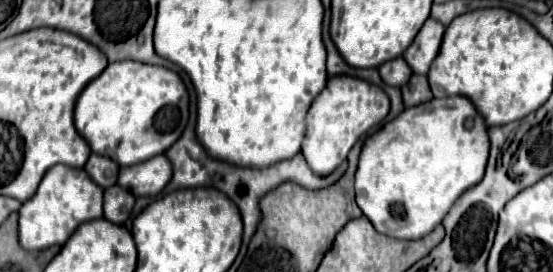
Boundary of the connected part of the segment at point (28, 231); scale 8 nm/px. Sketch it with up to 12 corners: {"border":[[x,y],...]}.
{"border":[[52,166],[20,208],[20,244],[64,244],[102,218],[84,168]]}

